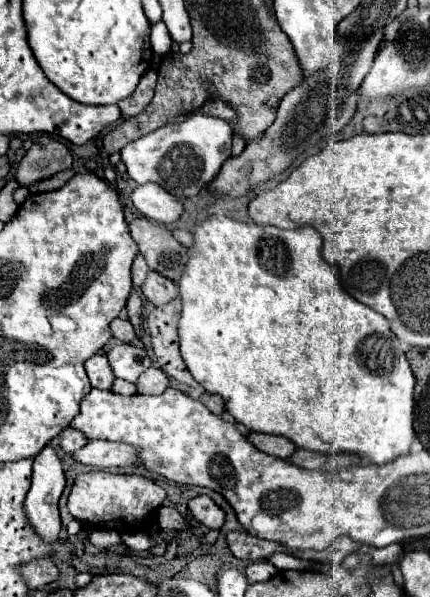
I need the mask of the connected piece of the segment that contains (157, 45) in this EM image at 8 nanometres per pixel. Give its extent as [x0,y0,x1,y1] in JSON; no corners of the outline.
[150,22,173,55]

